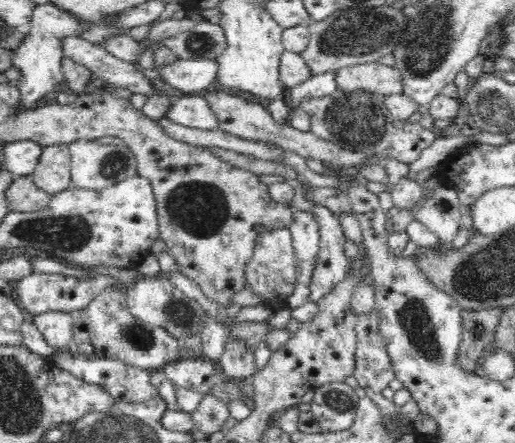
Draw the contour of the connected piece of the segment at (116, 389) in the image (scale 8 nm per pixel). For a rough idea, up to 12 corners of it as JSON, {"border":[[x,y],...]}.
{"border":[[56,351],[56,367],[115,402],[141,403],[159,395],[149,370],[119,359],[90,359]]}

